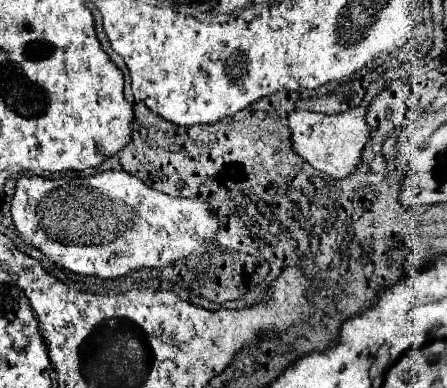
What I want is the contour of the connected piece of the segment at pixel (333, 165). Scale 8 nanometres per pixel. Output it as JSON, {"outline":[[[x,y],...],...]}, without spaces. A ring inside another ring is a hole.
{"outline":[[[387,72],[377,76],[377,86],[375,86],[375,80],[369,84],[363,102],[343,114],[321,114],[321,112],[307,112],[307,110],[289,112],[287,122],[289,122],[289,130],[291,130],[293,152],[297,152],[313,168],[317,168],[333,178],[349,176],[357,168],[357,164],[361,160],[361,150],[363,150],[365,142],[369,140],[369,124],[365,124],[367,106],[371,104],[373,96],[377,96],[377,92],[381,88],[385,88],[387,80],[389,80]]]}

